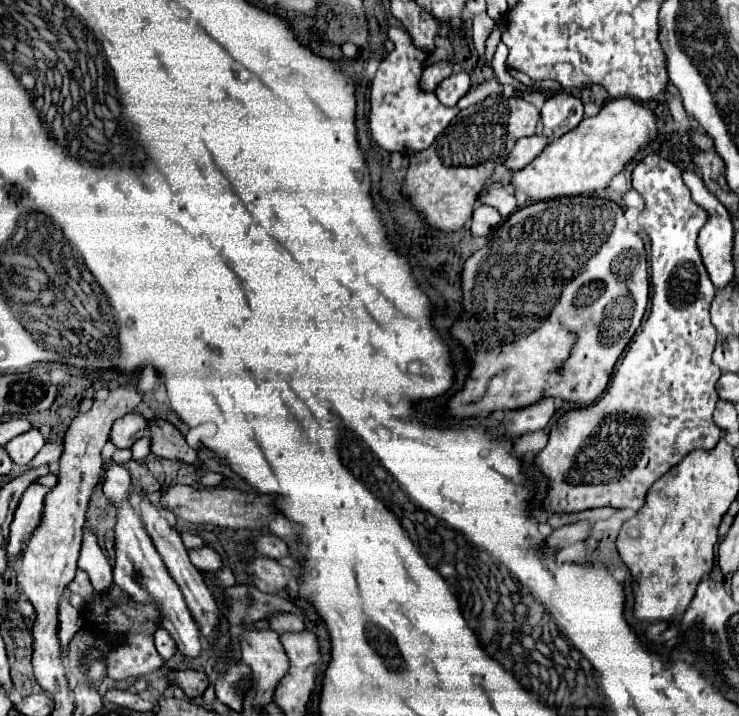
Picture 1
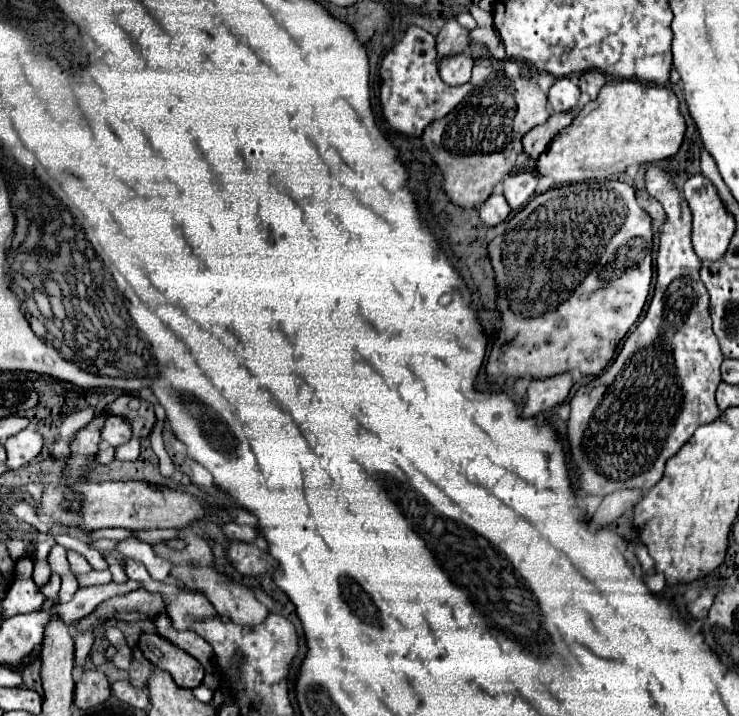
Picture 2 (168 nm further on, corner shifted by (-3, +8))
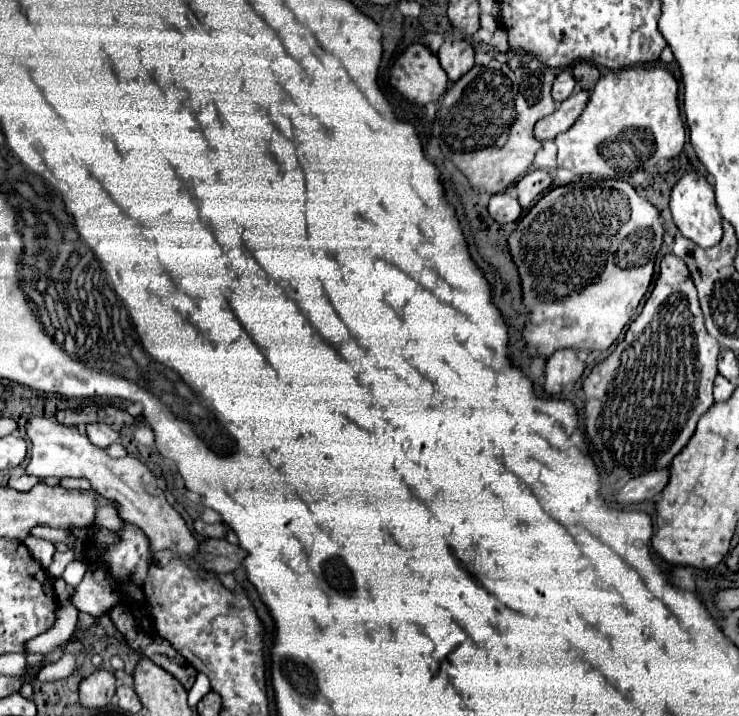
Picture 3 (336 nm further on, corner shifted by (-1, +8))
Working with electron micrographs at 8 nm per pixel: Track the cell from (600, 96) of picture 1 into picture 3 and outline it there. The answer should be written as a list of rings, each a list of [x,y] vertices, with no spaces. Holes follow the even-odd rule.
[[[584,61],[574,65],[572,73],[574,73],[574,79],[582,91],[594,89],[594,83],[600,79],[600,71],[592,63],[584,63]]]

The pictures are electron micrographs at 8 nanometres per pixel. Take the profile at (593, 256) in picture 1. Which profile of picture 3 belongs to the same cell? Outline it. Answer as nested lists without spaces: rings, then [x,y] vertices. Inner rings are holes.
[[[604,179],[604,181],[578,181],[572,183],[568,187],[560,185],[554,187],[552,191],[548,191],[518,223],[516,229],[512,231],[512,235],[508,237],[508,251],[512,255],[514,265],[518,267],[518,275],[520,275],[520,287],[522,287],[522,305],[530,311],[530,319],[526,323],[526,327],[522,329],[522,337],[526,341],[528,347],[534,347],[538,351],[538,357],[550,357],[554,351],[558,349],[576,349],[576,351],[584,351],[584,353],[592,353],[592,351],[606,351],[622,333],[624,325],[632,319],[636,307],[640,305],[644,293],[648,291],[648,285],[652,281],[652,273],[654,273],[654,259],[656,253],[662,247],[662,219],[658,215],[658,209],[648,203],[646,199],[642,199],[636,189],[626,183],[626,181],[616,181],[616,179]]]

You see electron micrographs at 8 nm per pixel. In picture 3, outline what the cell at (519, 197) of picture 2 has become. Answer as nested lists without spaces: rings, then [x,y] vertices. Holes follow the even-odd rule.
[[[530,171],[526,173],[522,179],[518,179],[514,183],[516,195],[518,195],[518,203],[522,205],[522,209],[528,209],[532,205],[532,201],[542,193],[546,193],[552,185],[552,177],[546,171]]]

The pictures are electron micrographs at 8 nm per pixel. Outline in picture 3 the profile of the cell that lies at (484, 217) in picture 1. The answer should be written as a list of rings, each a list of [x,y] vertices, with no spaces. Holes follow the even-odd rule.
[[[496,193],[490,199],[488,213],[498,223],[512,223],[512,221],[516,221],[520,217],[522,207],[518,205],[516,197],[512,197],[510,193]]]

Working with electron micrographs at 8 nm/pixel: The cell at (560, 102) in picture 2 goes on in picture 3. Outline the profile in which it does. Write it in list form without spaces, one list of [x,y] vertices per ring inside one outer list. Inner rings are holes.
[[[564,69],[564,71],[558,73],[558,77],[556,77],[554,85],[552,85],[552,97],[554,97],[556,103],[560,103],[560,101],[564,101],[566,97],[570,97],[574,89],[576,89],[574,77],[572,77],[572,73],[570,73],[568,69]]]

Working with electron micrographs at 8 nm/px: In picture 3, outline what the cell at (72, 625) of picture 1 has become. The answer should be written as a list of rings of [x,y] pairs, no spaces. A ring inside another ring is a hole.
[[[26,537],[24,545],[30,549],[32,557],[38,561],[38,563],[52,563],[54,559],[54,553],[56,553],[56,547],[54,543],[50,541],[44,541],[44,539],[34,539],[34,537]]]

